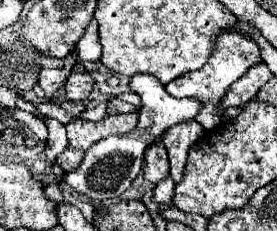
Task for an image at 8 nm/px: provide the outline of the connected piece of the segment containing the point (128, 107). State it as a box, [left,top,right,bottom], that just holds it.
[107,100,135,114]

